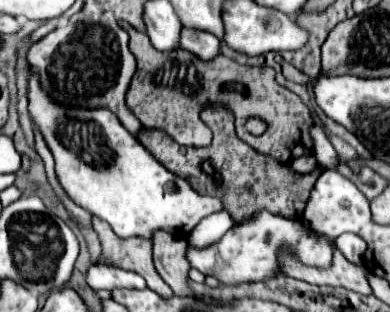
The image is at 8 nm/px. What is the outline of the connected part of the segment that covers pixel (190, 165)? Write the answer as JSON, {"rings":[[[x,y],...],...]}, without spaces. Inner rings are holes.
{"rings":[[[220,104],[204,106],[204,110],[200,112],[200,118],[214,134],[212,144],[206,148],[180,146],[166,132],[150,130],[150,128],[142,128],[138,132],[138,140],[170,172],[186,178],[198,194],[220,198],[224,202],[224,210],[228,210],[236,222],[250,218],[258,210],[268,210],[272,214],[280,214],[292,220],[302,220],[302,212],[310,198],[310,190],[316,184],[318,176],[322,174],[322,168],[316,166],[308,174],[298,174],[288,164],[278,162],[268,154],[256,152],[246,142],[236,138],[234,116],[228,108]]]}

